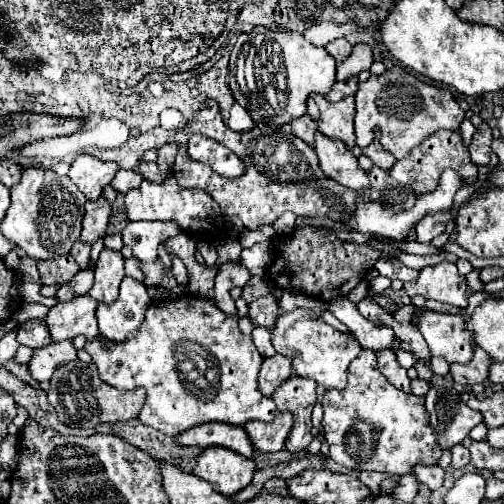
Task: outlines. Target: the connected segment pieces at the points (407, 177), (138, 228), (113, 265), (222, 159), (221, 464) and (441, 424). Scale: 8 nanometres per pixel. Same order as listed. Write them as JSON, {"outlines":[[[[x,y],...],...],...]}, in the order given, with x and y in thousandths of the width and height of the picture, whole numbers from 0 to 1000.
{"outlines":[[[[865,260],[853,272],[845,272],[833,288],[825,288],[810,312],[786,319],[786,327],[774,335],[774,351],[798,367],[810,367],[825,387],[861,379],[869,371],[873,347],[881,335],[901,335],[925,367],[940,367],[948,359],[948,331],[937,327],[929,292],[917,284],[913,260]]],[[[266,438],[246,450],[242,478],[262,494],[270,514],[306,518],[313,510],[313,486],[341,466],[353,466],[349,454],[321,438]]],[[[202,494],[190,538],[187,538],[187,565],[175,577],[194,601],[222,601],[234,589],[238,558],[246,554],[246,514],[238,498]]],[[[381,268],[373,276],[373,308],[381,319],[409,323],[444,351],[476,351],[484,343],[480,315],[409,268]]],[[[413,887],[389,911],[385,938],[389,946],[425,962],[425,970],[448,986],[480,974],[504,946],[508,919],[504,911],[476,907],[456,891]]],[[[865,768],[845,784],[845,815],[853,823],[853,847],[869,863],[877,891],[897,891],[917,879],[921,867],[956,839],[952,819],[933,812],[901,772]]]]}

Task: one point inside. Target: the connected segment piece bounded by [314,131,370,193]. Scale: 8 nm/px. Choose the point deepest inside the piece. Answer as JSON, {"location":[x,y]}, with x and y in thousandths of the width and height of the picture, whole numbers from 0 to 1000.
{"location":[675,325]}

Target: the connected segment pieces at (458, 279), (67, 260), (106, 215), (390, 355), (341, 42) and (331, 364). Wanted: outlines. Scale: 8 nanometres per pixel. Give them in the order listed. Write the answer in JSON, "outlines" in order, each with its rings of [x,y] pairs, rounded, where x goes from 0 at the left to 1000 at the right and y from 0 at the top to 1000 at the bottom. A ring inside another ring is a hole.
{"outlines":[[[[889,518],[837,534],[825,558],[802,562],[802,577],[813,589],[837,585],[841,593],[865,593],[917,613],[929,605],[925,554],[909,542],[905,526]]],[[[119,506],[107,514],[71,518],[71,526],[79,538],[83,565],[131,565],[159,538],[139,506]]],[[[194,391],[190,399],[171,399],[171,423],[163,435],[163,482],[190,482],[210,462],[210,446],[218,435],[218,403],[206,391]]],[[[766,692],[766,696],[754,696],[754,700],[750,700],[750,728],[754,728],[758,744],[762,744],[782,768],[806,780],[815,780],[815,754],[808,744],[808,734],[794,726],[786,710],[786,700],[782,700],[778,692]]],[[[667,77],[667,81],[647,89],[647,101],[675,125],[675,121],[683,121],[698,105],[698,89],[687,77]]],[[[583,613],[575,621],[560,621],[540,653],[540,685],[556,704],[579,716],[579,728],[595,748],[623,752],[647,772],[683,772],[690,748],[687,732],[694,716],[702,716],[718,696],[714,681],[698,665],[675,661],[647,645],[615,613]]]]}

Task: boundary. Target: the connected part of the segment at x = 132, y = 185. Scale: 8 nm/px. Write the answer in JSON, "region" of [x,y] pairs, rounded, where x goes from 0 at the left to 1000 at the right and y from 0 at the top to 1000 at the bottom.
{"region":[[[234,339],[230,347],[226,347],[226,355],[222,355],[222,371],[234,379],[234,383],[254,383],[258,375],[270,375],[270,371],[278,371],[278,363],[282,363],[286,355],[282,355],[282,347],[278,343],[270,343],[270,339]]]}

